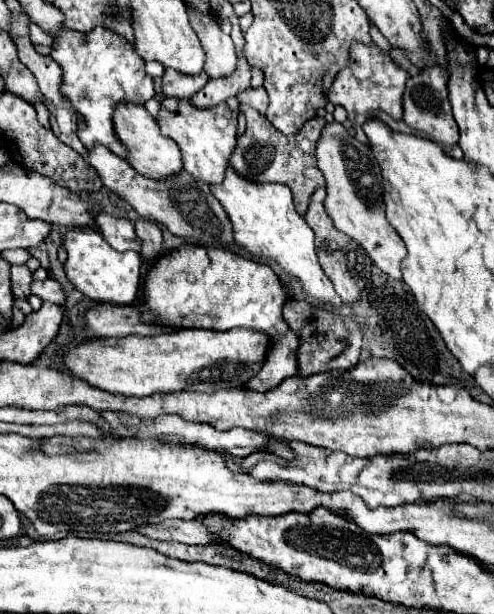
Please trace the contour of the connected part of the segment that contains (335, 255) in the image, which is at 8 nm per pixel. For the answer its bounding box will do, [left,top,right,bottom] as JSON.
[304,187,372,303]

